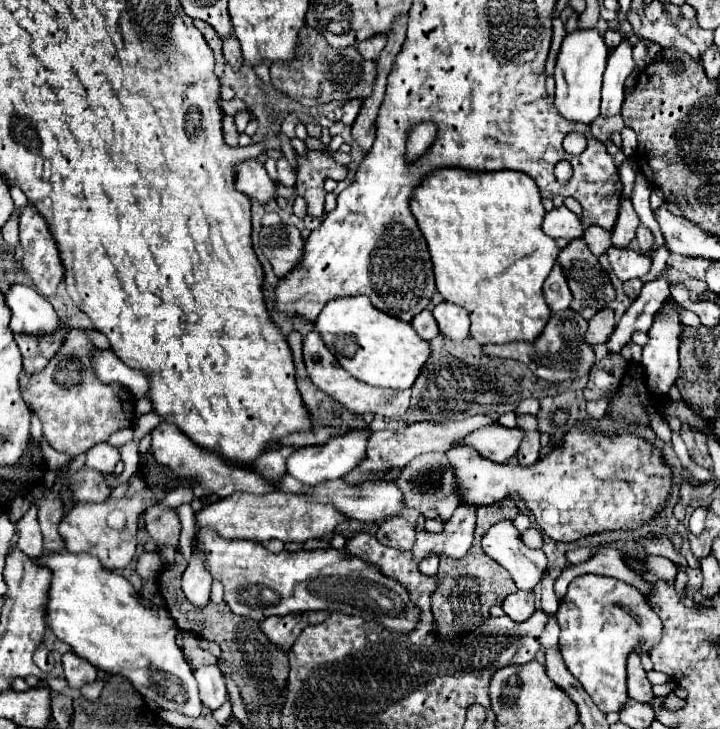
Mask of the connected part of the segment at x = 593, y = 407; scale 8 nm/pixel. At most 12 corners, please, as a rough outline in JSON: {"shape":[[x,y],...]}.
{"shape":[[615,390],[601,402],[587,402],[587,416],[595,420],[607,412],[607,402]]}

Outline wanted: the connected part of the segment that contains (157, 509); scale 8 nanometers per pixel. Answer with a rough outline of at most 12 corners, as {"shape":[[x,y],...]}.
{"shape":[[151,506],[145,528],[157,542],[179,546],[179,518],[173,508]]}

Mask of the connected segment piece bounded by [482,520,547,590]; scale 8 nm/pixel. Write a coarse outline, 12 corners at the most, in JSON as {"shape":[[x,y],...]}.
{"shape":[[499,520],[482,548],[533,590],[545,574],[543,550],[527,548],[513,520]]}

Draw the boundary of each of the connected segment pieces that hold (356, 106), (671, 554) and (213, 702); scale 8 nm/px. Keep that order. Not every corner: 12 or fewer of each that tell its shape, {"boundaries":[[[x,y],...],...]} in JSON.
{"boundaries":[[[349,100],[343,106],[341,122],[351,126],[361,110],[361,100]],[[666,536],[640,543],[651,555],[664,556],[677,565],[688,566],[685,558],[675,551]],[[217,664],[194,671],[202,704],[212,712],[228,700]]]}

